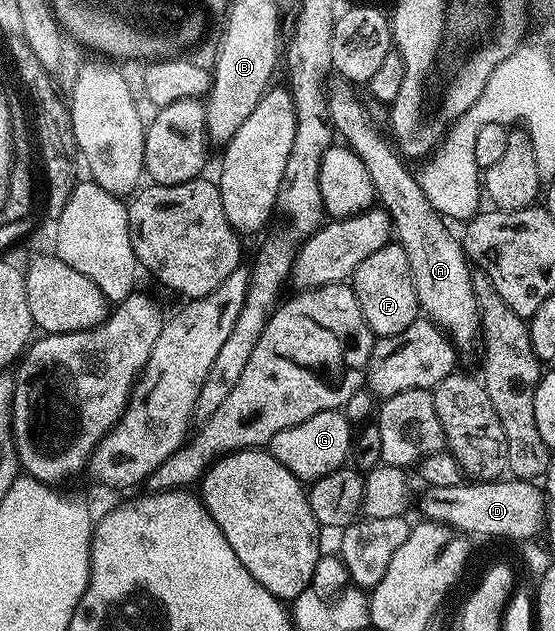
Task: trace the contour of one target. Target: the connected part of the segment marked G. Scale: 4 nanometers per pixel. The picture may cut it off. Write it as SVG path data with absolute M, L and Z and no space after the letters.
M328 410L311 416L311 420L303 420L303 424L295 424L291 428L283 428L283 432L275 432L275 436L267 444L270 454L287 468L302 483L312 484L331 472L342 469L350 461L351 447L355 437L354 427L341 410Z

